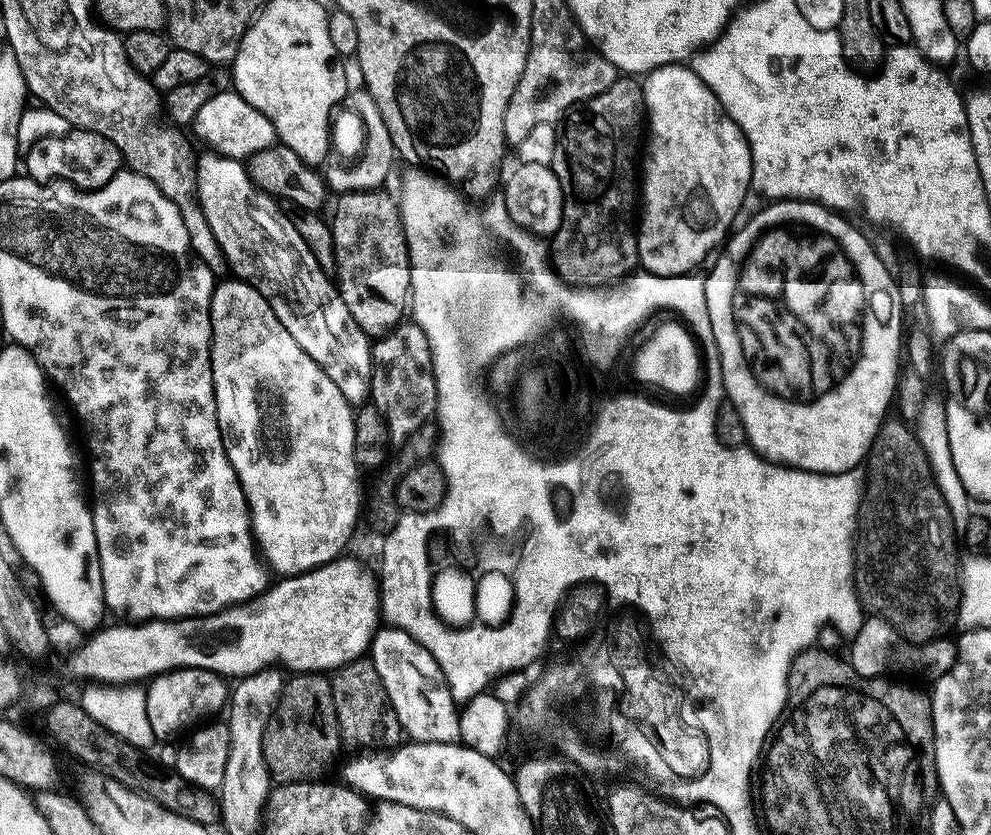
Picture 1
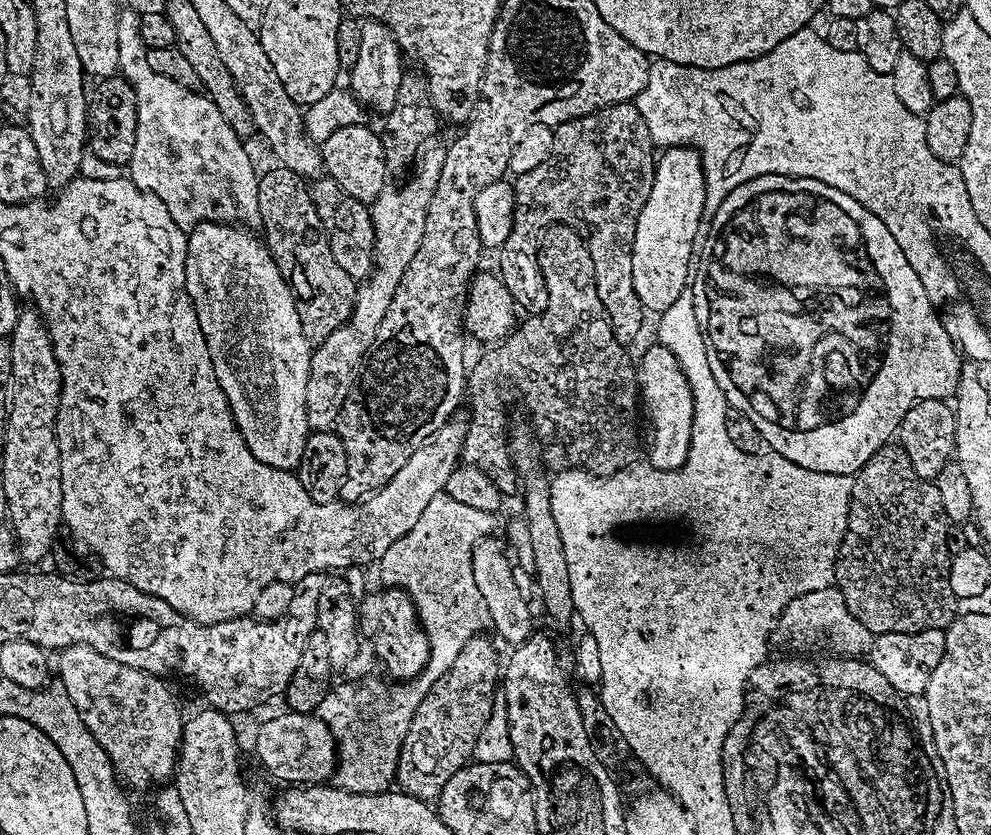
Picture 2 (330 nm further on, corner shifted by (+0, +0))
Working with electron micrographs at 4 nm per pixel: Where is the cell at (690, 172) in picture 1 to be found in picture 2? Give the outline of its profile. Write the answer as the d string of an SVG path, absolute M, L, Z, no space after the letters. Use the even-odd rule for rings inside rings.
M672 146L665 152L668 153L656 160L656 177L652 180L650 198L646 206L642 206L642 214L636 223L632 250L634 290L641 305L653 314L667 310L674 298L685 292L693 263L692 247L695 244L697 247L702 232L700 219L706 216L704 167L699 152L692 146Z

